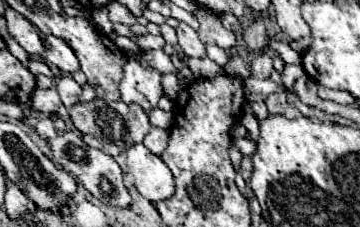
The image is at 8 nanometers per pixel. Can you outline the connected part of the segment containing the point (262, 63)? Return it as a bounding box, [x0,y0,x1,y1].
[251,52,273,80]

